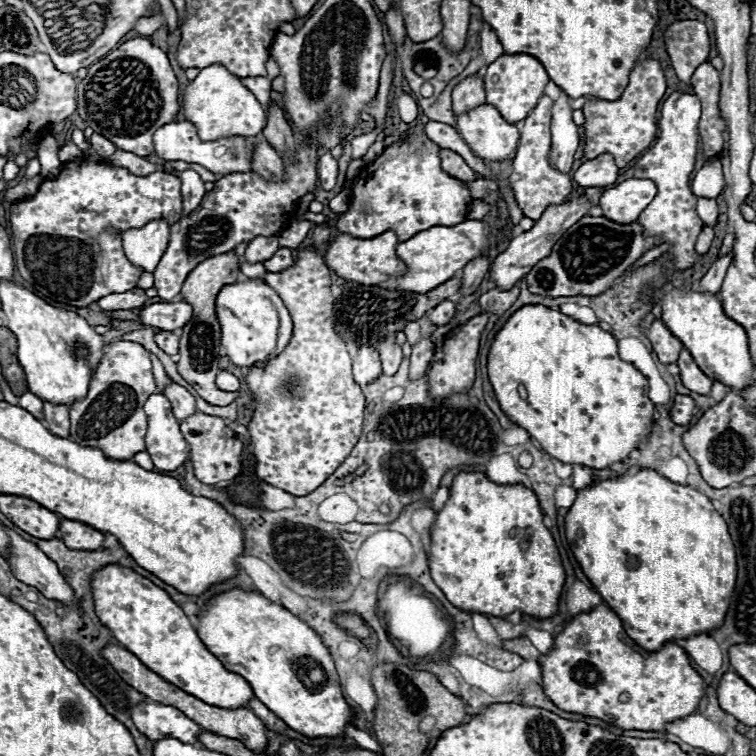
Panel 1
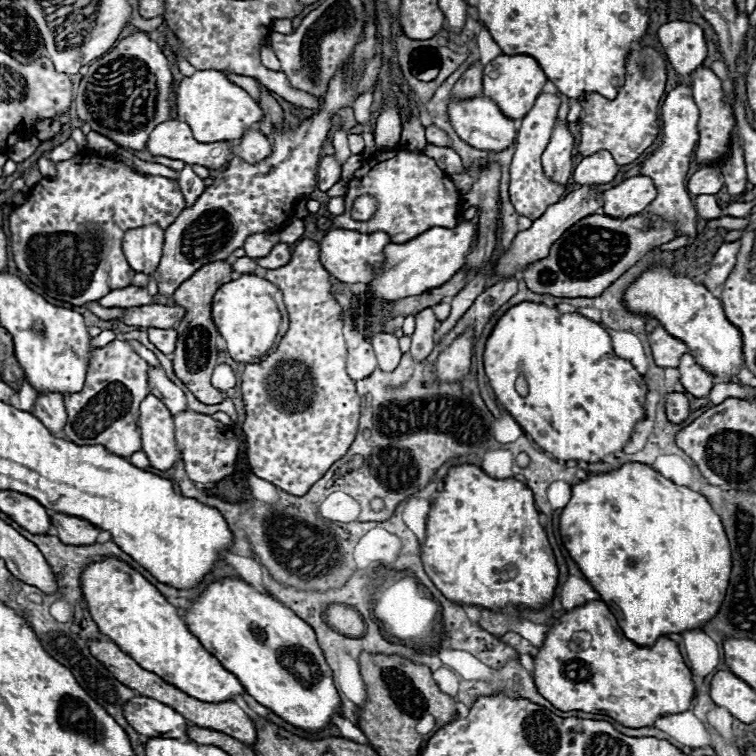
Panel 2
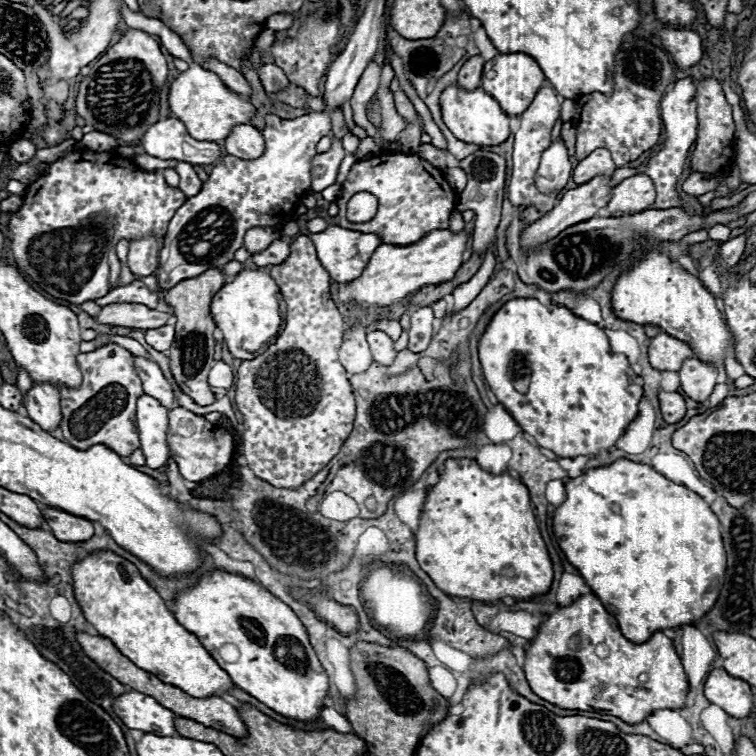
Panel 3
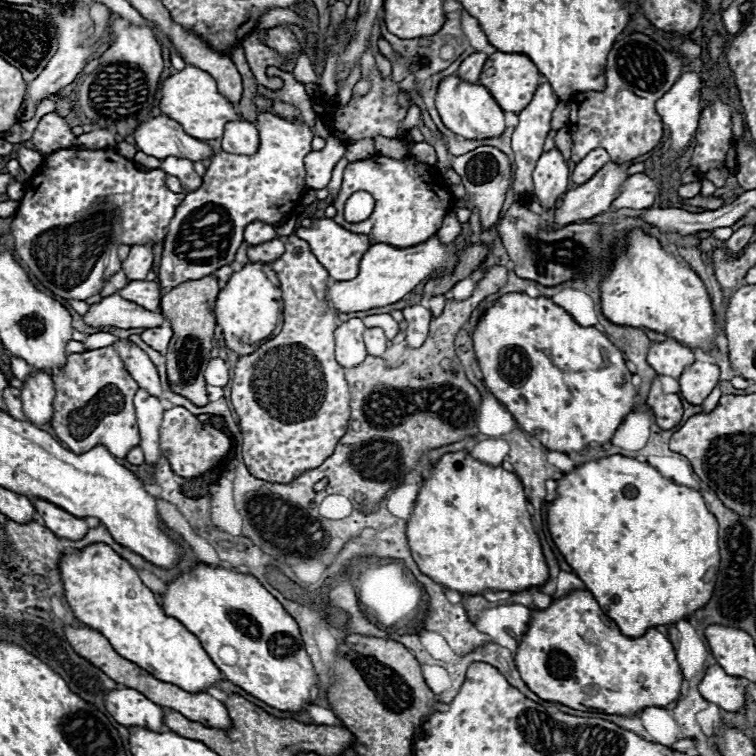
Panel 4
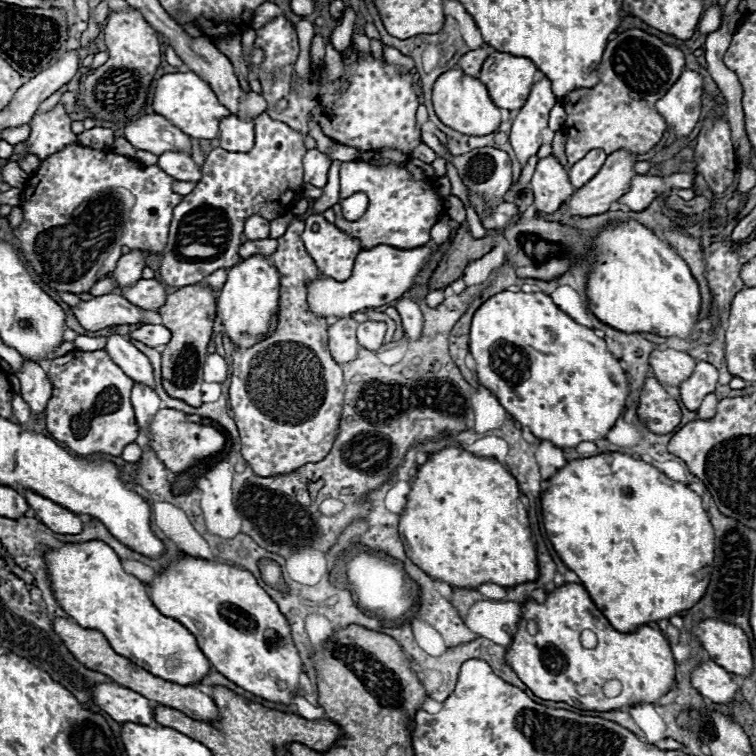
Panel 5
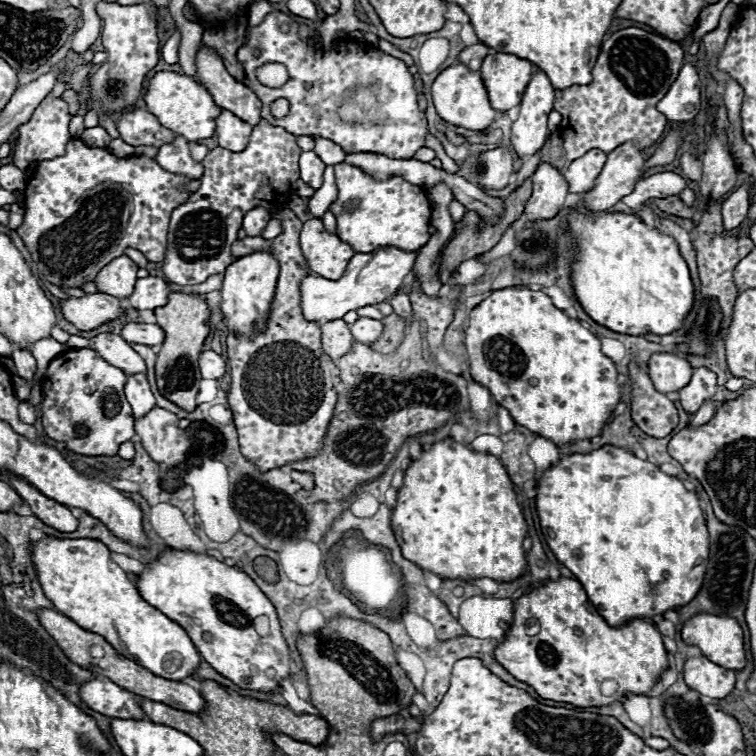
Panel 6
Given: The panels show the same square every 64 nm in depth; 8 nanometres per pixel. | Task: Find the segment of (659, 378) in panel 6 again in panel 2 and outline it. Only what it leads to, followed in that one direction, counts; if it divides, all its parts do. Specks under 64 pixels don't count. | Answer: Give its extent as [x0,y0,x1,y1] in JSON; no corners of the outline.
[648,326,688,368]

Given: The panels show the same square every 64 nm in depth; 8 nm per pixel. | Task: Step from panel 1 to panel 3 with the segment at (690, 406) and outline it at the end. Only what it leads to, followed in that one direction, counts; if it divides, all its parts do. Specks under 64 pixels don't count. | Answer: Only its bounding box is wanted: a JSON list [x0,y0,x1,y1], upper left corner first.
[658,390,686,424]

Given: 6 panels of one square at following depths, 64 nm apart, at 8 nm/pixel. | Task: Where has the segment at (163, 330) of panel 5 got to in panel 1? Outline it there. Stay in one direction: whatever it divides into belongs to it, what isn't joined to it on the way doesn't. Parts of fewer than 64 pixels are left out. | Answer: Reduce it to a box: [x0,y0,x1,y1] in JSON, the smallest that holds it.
[156,332,178,356]

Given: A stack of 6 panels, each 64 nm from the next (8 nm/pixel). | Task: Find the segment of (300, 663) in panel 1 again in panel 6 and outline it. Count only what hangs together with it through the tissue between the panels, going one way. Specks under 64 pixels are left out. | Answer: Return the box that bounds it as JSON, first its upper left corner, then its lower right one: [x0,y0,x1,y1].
[136,550,292,692]

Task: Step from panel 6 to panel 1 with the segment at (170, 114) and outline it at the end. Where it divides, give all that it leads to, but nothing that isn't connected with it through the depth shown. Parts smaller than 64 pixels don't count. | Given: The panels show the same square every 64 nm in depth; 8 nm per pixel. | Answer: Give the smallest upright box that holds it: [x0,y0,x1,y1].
[182,64,266,140]

